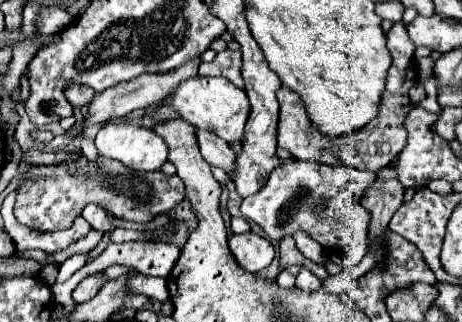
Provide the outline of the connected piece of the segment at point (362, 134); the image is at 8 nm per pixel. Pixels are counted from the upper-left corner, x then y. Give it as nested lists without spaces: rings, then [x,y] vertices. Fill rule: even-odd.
[[[397,22],[387,32],[387,48],[391,52],[393,64],[387,74],[387,90],[381,104],[383,116],[373,120],[373,128],[361,128],[359,132],[341,136],[341,138],[329,138],[323,136],[309,120],[303,102],[295,92],[289,88],[279,88],[277,100],[279,100],[279,132],[277,132],[277,144],[293,154],[295,160],[307,160],[307,162],[319,162],[319,164],[345,164],[357,170],[377,172],[393,162],[393,158],[405,148],[407,144],[407,130],[403,128],[405,116],[413,110],[413,104],[409,100],[409,90],[417,84],[417,66],[415,66],[415,44],[409,40],[405,24]]]

